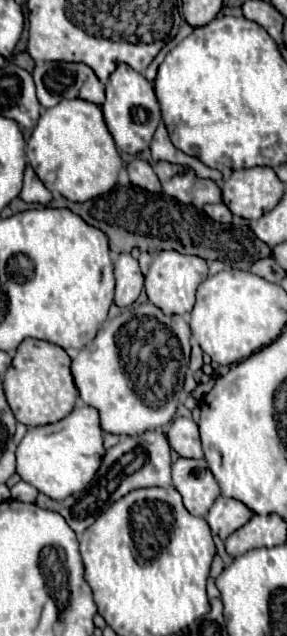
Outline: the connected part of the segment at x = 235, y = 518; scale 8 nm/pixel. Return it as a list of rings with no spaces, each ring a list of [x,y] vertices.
[[[218,497],[216,503],[212,505],[212,509],[206,515],[206,521],[212,529],[212,533],[216,533],[222,541],[232,535],[236,529],[240,529],[242,525],[246,525],[252,517],[252,511],[236,501],[236,499],[228,499],[228,497]]]

